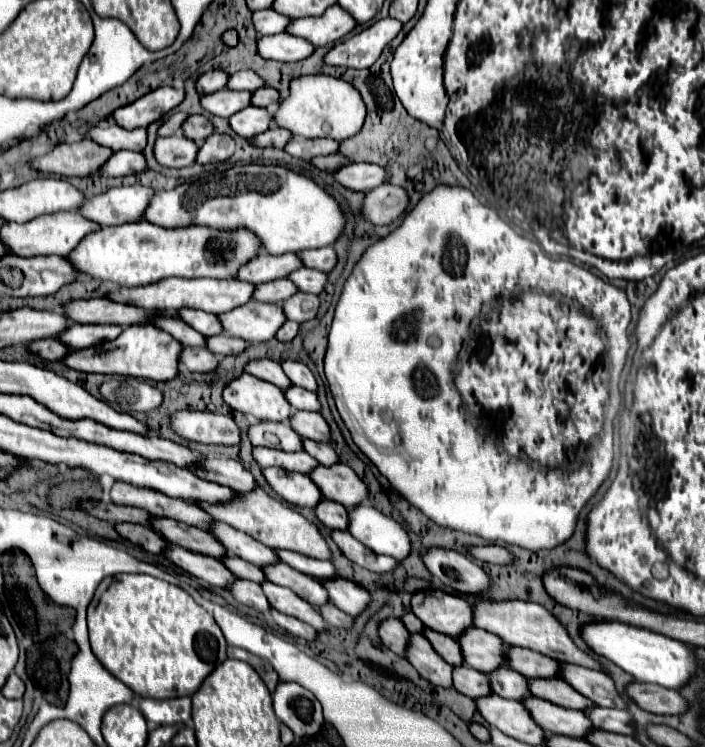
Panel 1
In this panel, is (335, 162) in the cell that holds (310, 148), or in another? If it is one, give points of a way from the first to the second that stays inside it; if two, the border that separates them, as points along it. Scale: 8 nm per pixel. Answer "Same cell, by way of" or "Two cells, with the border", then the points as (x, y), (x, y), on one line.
Two cells, with the border (311, 160), (314, 157), (338, 153)

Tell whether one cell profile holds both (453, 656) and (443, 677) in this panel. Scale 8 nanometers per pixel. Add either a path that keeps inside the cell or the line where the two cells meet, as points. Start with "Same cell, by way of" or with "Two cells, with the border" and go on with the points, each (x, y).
Two cells, with the border (423, 634), (430, 641), (436, 653), (446, 663), (454, 666)

